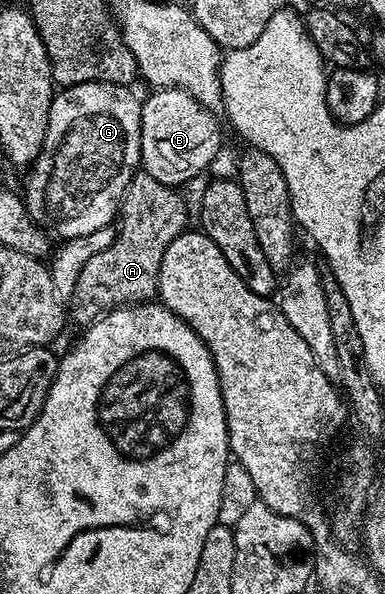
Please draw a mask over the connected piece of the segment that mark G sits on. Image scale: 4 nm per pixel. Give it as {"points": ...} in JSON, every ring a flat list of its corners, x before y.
{"points":[[89,82,73,84,54,93,44,145,27,172,27,192,22,193,22,198,31,219,56,237,59,235,63,240,72,240,75,236,93,234,93,230,108,227,116,219,123,194,141,164,143,106,140,97,135,97,131,91,130,87,122,84]]}

